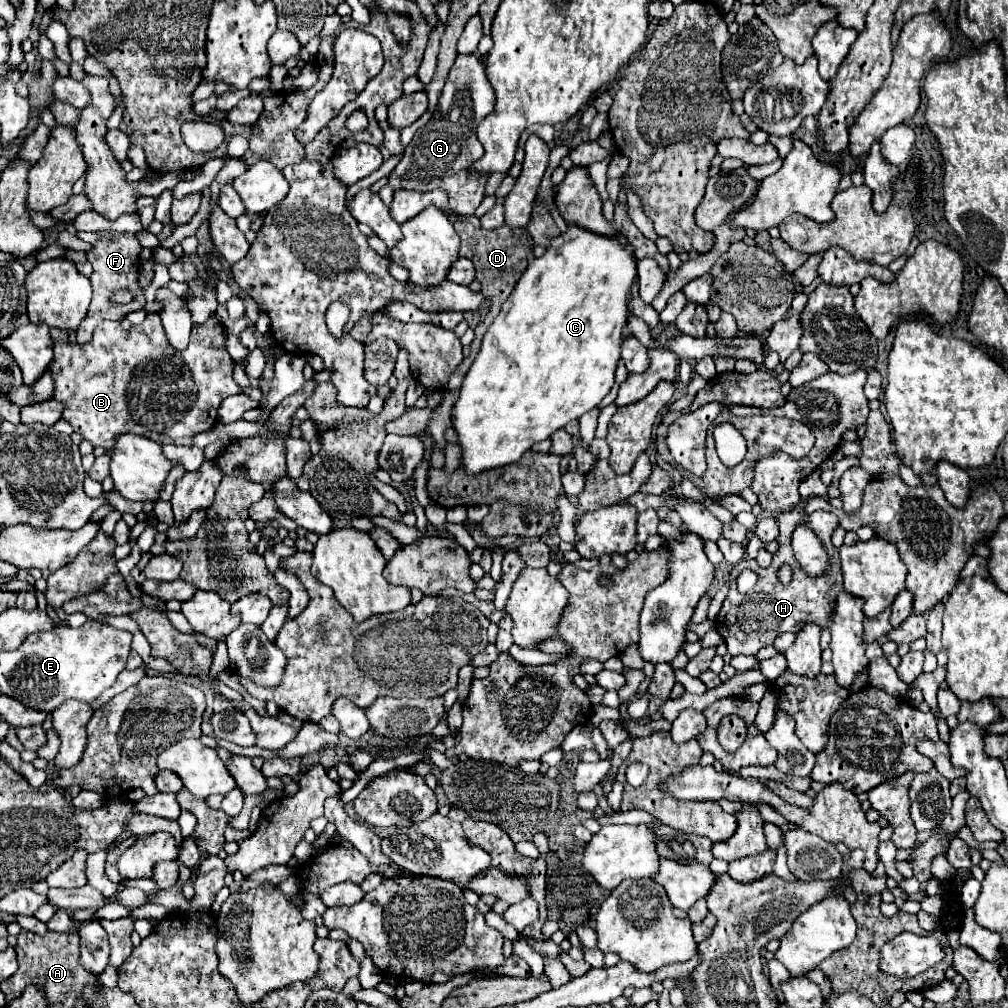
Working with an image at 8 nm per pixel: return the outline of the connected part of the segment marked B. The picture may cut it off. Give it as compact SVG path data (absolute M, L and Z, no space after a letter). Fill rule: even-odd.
M148 314L138 326L128 320L102 320L88 344L56 342L54 360L48 370L56 382L54 398L64 404L64 420L94 448L100 446L104 450L112 450L116 438L122 434L140 434L154 442L170 440L176 446L194 446L194 436L216 424L220 404L228 396L240 394L240 388L232 380L234 360L226 352L226 334L216 318L210 318L202 326L192 326L190 346L186 350L174 350L166 342L158 314Z

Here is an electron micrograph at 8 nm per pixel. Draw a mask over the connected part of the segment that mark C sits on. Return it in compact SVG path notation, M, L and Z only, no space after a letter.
M570 226L564 234L552 238L552 244L546 250L546 254L542 258L534 258L528 264L528 268L522 274L522 278L518 280L516 288L508 296L508 300L502 304L500 314L490 324L490 328L482 340L482 348L478 352L474 364L470 366L468 374L464 376L460 396L452 408L452 426L458 434L458 444L462 450L460 466L466 470L466 474L474 476L474 474L480 474L490 468L500 468L500 466L518 462L522 458L522 454L526 450L530 450L536 442L548 440L556 430L564 428L570 420L578 420L582 414L586 414L588 410L596 408L602 402L602 398L614 386L614 372L616 372L616 364L620 360L622 328L626 324L626 314L630 314L630 310L626 308L626 298L630 298L630 286L634 282L634 276L636 276L636 262L634 262L634 250L630 244L622 246L618 242L618 238L598 238L598 234L590 234L588 230L578 230L578 226Z

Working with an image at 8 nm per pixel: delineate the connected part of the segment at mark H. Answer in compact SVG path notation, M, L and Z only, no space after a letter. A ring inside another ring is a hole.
M794 508L790 512L782 512L776 520L780 526L780 548L774 552L774 560L770 568L762 570L760 566L752 564L752 560L742 560L734 566L730 572L730 594L722 604L722 610L718 612L716 618L716 630L724 638L728 654L730 656L740 656L740 654L756 654L764 646L772 646L774 638L782 632L800 632L806 624L814 622L820 624L822 628L830 622L830 616L834 614L834 600L842 588L842 570L840 570L840 556L838 548L832 546L830 536L838 528L838 518L832 512L826 510L816 510L814 514L808 516L810 528L822 538L824 546L828 548L830 554L830 574L822 578L806 578L806 574L800 574L798 562L794 562L794 554L790 550L790 530L794 530L794 524L800 522L800 508ZM788 564L792 568L792 580L788 586L780 586L778 582L778 570L780 566ZM742 570L754 570L758 574L758 584L752 594L740 594L736 590L736 578Z

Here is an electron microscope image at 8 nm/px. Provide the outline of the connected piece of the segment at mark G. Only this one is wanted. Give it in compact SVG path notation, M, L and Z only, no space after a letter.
M478 54L458 56L452 64L444 84L440 102L432 120L420 126L404 152L400 164L390 172L388 186L392 190L448 190L450 206L456 214L472 216L484 198L484 184L488 176L470 174L470 166L484 154L476 138L476 126L494 110L494 90L486 78L484 64Z

